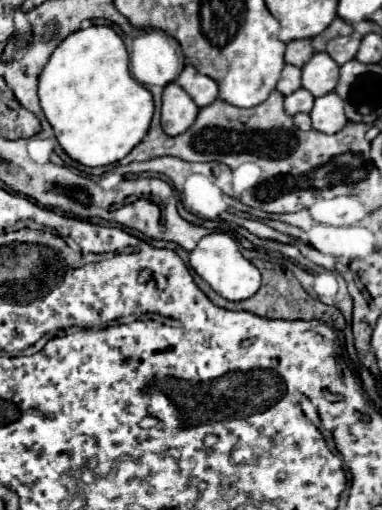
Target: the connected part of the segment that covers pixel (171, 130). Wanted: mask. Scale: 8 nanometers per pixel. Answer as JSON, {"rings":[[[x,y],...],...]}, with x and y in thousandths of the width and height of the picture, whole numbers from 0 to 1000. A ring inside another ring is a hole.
{"rings":[[[445,161],[424,184],[424,251],[440,267],[466,267],[487,259],[513,227],[518,227],[513,200],[461,165]]]}

